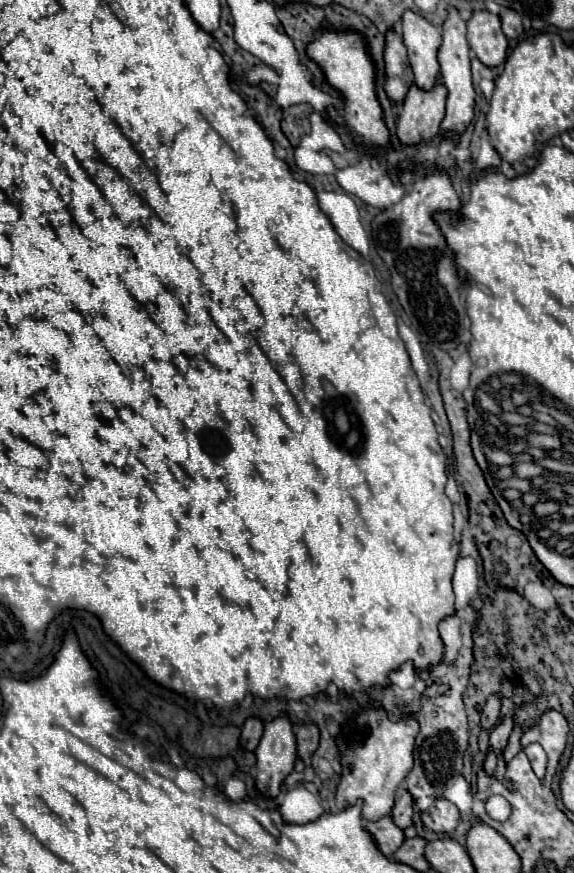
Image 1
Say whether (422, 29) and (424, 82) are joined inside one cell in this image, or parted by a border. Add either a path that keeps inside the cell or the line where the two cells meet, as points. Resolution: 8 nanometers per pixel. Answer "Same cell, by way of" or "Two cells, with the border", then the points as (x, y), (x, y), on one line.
Same cell, by way of (426, 56)

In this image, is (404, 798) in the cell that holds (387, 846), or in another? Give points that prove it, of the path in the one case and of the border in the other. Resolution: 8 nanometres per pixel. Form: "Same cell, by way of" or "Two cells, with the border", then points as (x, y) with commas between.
Two cells, with the border (390, 815), (390, 819), (393, 819), (393, 822), (399, 828), (401, 828), (401, 830), (404, 830)

